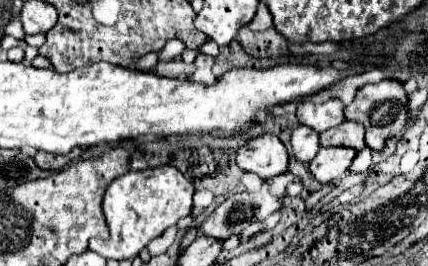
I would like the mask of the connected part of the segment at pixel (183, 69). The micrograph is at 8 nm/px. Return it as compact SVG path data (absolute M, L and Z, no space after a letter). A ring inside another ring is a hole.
M174 60L174 62L168 62L168 64L158 64L156 66L156 74L168 76L168 78L180 78L180 76L192 78L194 70L196 70L194 64L186 64L182 60Z

